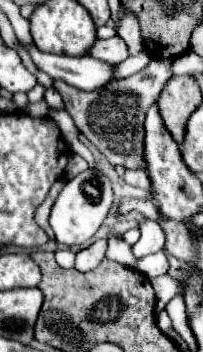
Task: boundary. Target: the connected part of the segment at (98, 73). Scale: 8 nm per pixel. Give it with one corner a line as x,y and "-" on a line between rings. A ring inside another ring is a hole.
35,46
27,48
35,66
47,72
53,80
63,80
79,90
99,90
115,80
115,64
95,60
91,56
73,58
73,56
57,56
39,52

